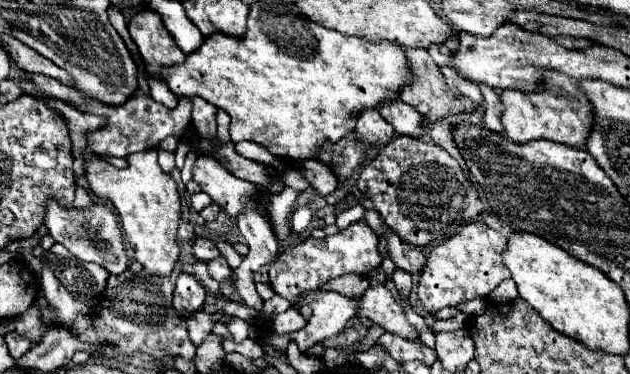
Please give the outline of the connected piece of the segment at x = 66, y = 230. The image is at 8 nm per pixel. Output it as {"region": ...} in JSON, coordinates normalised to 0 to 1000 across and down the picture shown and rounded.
{"region":[[[76,537],[76,570],[70,580],[70,596],[76,602],[86,644],[98,650],[124,693],[152,703],[178,735],[187,735],[203,719],[206,698],[200,682],[200,644],[197,634],[190,634],[194,618],[187,612],[187,591],[171,553],[149,543],[140,559],[95,559],[89,537]]]}

